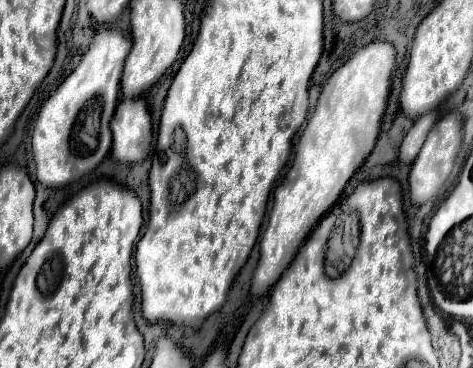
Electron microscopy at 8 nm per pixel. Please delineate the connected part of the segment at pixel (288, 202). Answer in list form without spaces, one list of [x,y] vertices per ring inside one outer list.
[[[368,43],[328,77],[318,97],[316,111],[300,137],[292,167],[274,191],[268,229],[260,239],[260,261],[252,279],[254,295],[260,297],[270,291],[312,227],[334,205],[348,179],[374,149],[390,93],[394,55],[392,43]]]

